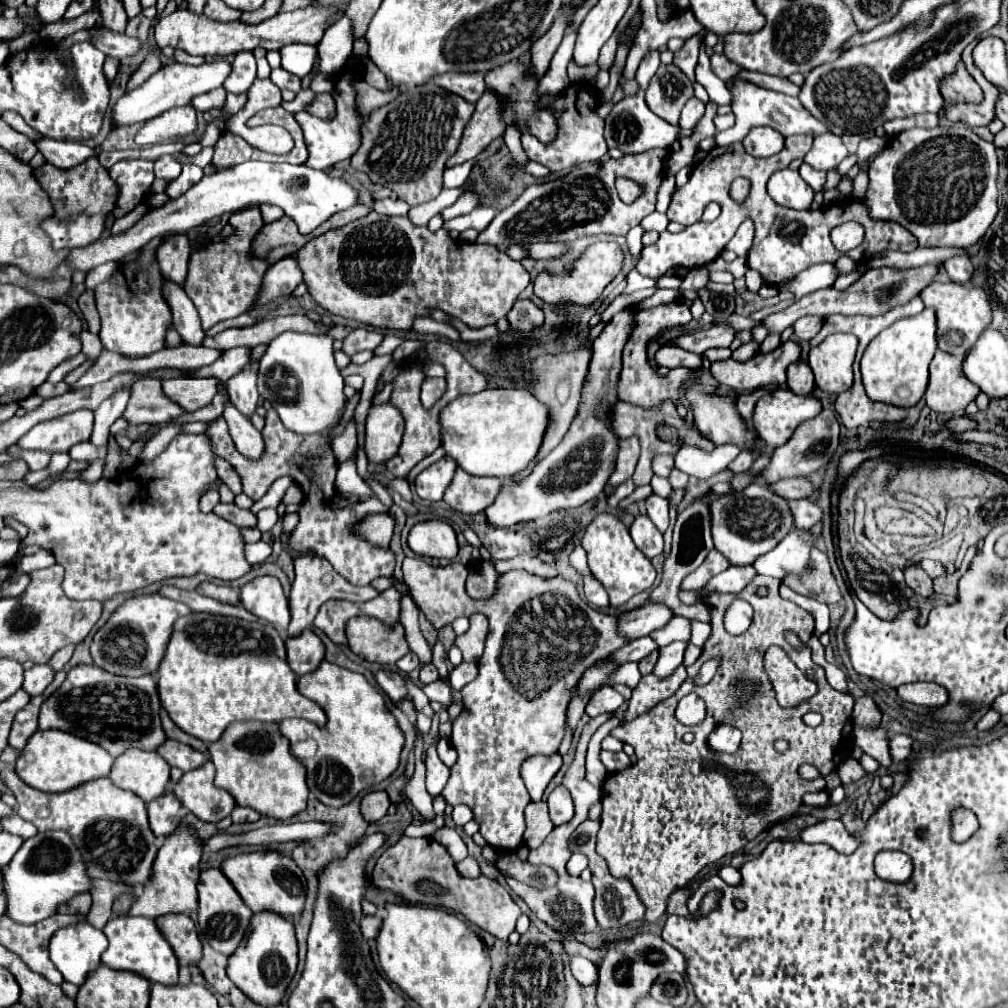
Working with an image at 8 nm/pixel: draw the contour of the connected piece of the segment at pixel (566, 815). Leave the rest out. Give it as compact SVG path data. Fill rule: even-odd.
M557 786L549 794L547 804L549 804L549 816L555 826L565 824L567 820L573 818L573 800L571 800L571 794L565 786Z

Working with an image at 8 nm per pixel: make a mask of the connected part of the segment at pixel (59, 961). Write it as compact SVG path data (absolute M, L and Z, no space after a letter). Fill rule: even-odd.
M77 922L69 928L59 928L49 944L51 960L63 978L81 986L91 970L101 964L101 954L107 948L103 930L93 928L89 922Z

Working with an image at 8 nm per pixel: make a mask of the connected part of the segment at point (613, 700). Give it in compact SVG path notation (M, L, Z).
M603 686L603 688L587 702L585 712L587 712L591 718L595 718L595 716L599 716L599 714L615 712L621 704L623 704L623 696L621 696L613 686Z

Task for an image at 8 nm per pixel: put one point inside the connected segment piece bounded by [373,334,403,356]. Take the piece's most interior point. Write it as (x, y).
(390, 342)

